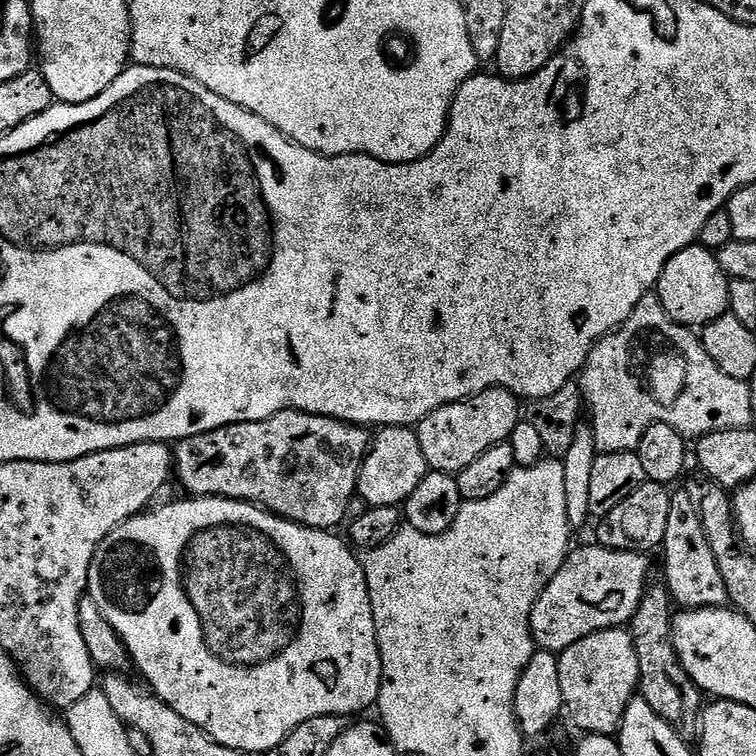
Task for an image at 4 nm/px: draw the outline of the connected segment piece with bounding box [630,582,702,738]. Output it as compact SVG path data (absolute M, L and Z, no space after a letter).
M653 583L645 592L630 631L634 638L634 650L638 650L638 670L640 671L639 695L669 726L681 736L688 738L699 729L702 711L702 693L692 681L690 674L680 664L678 654L672 645L672 617L674 601L663 583Z

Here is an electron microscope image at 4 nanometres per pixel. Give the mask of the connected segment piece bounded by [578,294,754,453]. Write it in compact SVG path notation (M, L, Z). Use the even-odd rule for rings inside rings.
M654 294L644 296L622 327L595 344L579 373L578 383L584 393L587 415L592 415L590 427L597 453L639 449L642 434L646 434L652 424L674 426L674 430L686 438L699 438L722 430L752 428L754 424L749 381L730 378L730 374L725 374L714 358L706 354L703 339L693 329L674 324Z

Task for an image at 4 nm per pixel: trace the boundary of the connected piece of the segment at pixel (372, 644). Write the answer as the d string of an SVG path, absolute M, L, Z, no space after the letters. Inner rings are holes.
M221 496L179 498L173 501L172 504L163 507L162 510L148 510L139 516L131 516L125 524L117 526L100 543L92 559L92 565L90 566L87 595L98 606L98 610L102 610L106 622L110 622L110 626L114 626L118 638L122 638L122 642L126 646L134 668L137 668L148 679L149 685L147 684L147 687L155 695L159 696L162 702L166 702L166 706L170 706L170 710L174 710L182 718L186 718L186 722L194 722L194 726L201 728L214 742L218 742L222 746L230 746L230 750L242 750L245 754L268 752L271 748L273 751L279 749L280 743L284 741L286 734L290 734L290 730L294 730L294 726L298 726L302 722L307 722L309 718L318 718L319 716L343 716L345 718L351 718L355 712L364 712L368 707L371 709L375 705L376 699L380 696L380 687L384 681L384 675L382 674L382 654L378 650L378 638L376 637L376 627L374 626L374 610L370 606L370 590L366 586L364 565L361 557L343 539L340 541L336 535L337 533L332 530L307 528L301 524L294 523L293 520L284 520L280 516L275 516L272 512L267 512L260 505L248 504L244 500L227 500ZM288 580L293 580L296 583L296 604L300 607L300 617L297 620L291 620L288 617L292 612L292 596L288 593Z

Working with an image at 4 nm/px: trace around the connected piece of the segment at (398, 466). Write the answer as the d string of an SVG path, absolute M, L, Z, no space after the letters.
M411 427L380 428L377 433L360 466L357 493L366 500L370 508L403 505L410 498L410 494L418 490L418 482L422 482L422 478L429 474L426 454L422 454L422 446L418 446L418 438Z

